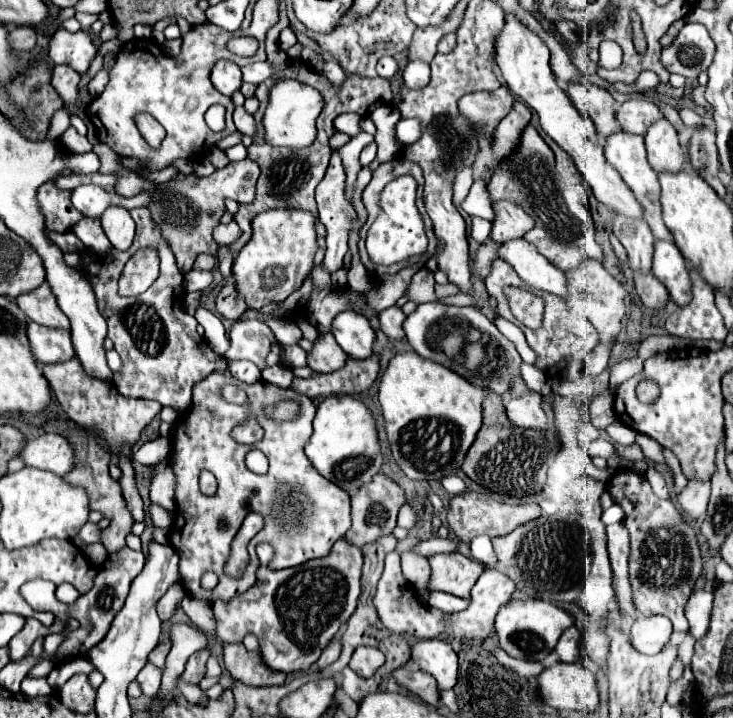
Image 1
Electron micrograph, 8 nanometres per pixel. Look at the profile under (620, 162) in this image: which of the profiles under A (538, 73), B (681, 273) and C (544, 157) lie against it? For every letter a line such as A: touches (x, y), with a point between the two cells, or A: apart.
A: touches (623, 180)
B: touches (664, 239)
C: apart

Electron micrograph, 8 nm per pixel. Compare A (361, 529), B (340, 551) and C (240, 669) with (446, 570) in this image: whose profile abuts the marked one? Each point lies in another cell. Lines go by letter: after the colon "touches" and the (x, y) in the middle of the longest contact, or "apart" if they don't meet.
A: apart
B: apart
C: apart

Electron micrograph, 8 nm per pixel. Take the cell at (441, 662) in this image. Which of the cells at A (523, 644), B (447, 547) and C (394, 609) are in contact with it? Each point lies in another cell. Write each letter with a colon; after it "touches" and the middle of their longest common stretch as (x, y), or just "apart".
A: apart
B: apart
C: touches (431, 638)

